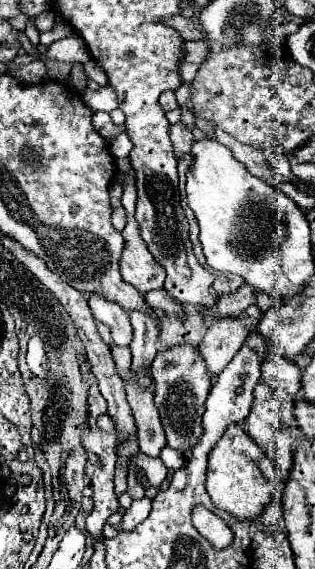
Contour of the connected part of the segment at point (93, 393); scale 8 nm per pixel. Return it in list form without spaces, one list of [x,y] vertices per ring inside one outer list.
[[[92,384],[88,390],[88,408],[94,418],[98,418],[100,414],[106,414],[106,400],[102,400],[98,384]]]

